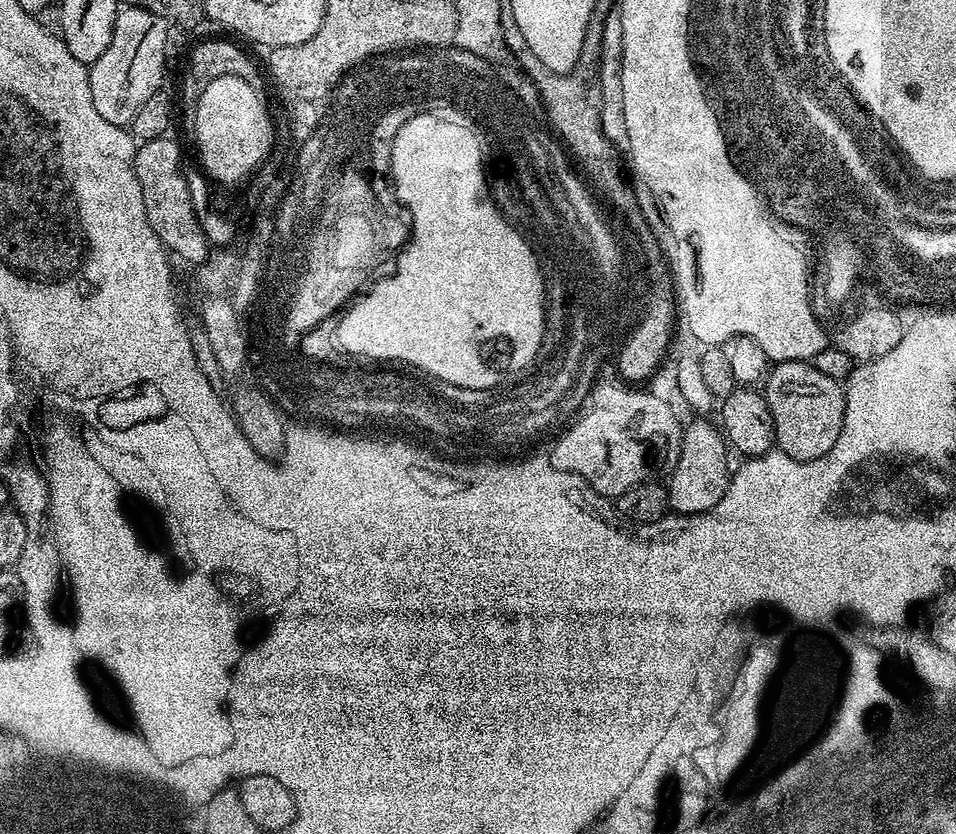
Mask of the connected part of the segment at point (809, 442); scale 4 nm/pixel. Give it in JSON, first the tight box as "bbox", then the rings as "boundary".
{"bbox":[762,360,844,460],"boundary":[[[802,360],[779,361],[769,371],[762,384],[766,402],[776,431],[775,447],[790,454],[795,460],[817,460],[825,456],[838,442],[844,425],[844,384],[826,378],[810,362]]]}

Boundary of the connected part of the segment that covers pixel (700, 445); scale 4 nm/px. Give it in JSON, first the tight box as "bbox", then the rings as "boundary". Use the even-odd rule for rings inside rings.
{"bbox":[666,418,730,516],"boundary":[[[696,418],[689,428],[687,425],[683,429],[680,438],[680,457],[666,480],[668,507],[673,513],[681,516],[693,516],[718,506],[718,502],[728,489],[730,479],[729,445],[722,435],[721,429],[715,423],[713,423],[714,425],[707,424],[704,420],[707,419]]]}

